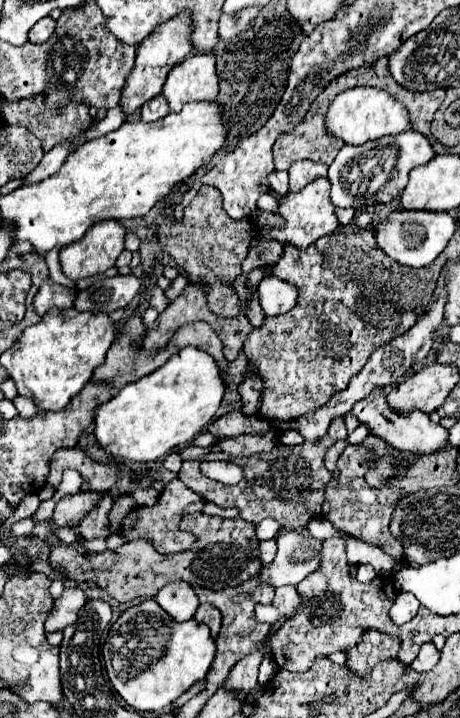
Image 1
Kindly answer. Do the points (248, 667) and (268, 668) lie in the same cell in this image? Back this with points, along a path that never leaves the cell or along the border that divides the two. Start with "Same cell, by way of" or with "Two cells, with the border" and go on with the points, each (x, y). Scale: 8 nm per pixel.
Two cells, with the border (259, 685), (259, 668), (262, 664), (262, 661), (267, 658)

